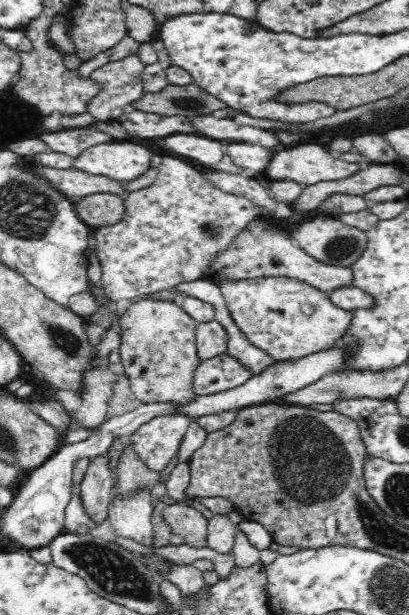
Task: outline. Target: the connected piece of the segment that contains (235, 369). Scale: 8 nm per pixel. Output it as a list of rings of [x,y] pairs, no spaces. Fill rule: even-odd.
[[[226,352],[198,364],[194,370],[191,391],[195,395],[214,394],[236,388],[250,380],[252,375],[253,370],[248,365],[242,365],[236,357]]]

